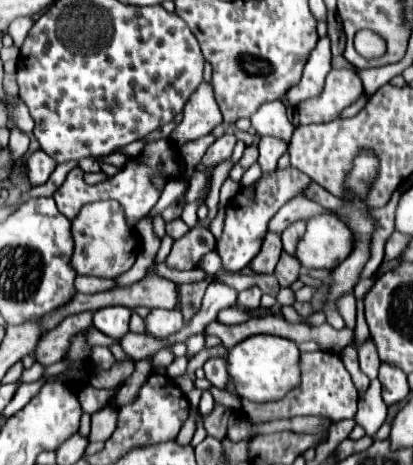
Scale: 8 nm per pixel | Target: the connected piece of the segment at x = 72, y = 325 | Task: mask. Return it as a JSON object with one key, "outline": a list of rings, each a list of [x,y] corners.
{"outline":[[[82,312],[82,314],[74,314],[74,316],[68,316],[66,320],[62,320],[54,330],[48,330],[38,346],[36,346],[36,352],[34,352],[34,358],[36,362],[40,362],[42,366],[50,366],[54,362],[60,362],[66,354],[66,348],[70,344],[70,338],[88,328],[92,324],[92,312]]]}

